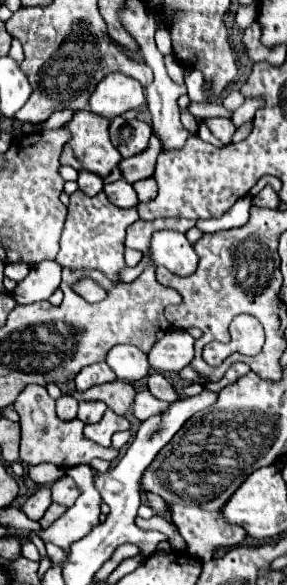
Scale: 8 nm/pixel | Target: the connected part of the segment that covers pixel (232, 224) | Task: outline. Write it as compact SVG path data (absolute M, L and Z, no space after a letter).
M244 195L224 213L224 217L210 219L210 221L198 221L196 227L200 227L204 233L216 233L216 231L242 227L248 223L248 219L250 219L250 195Z

